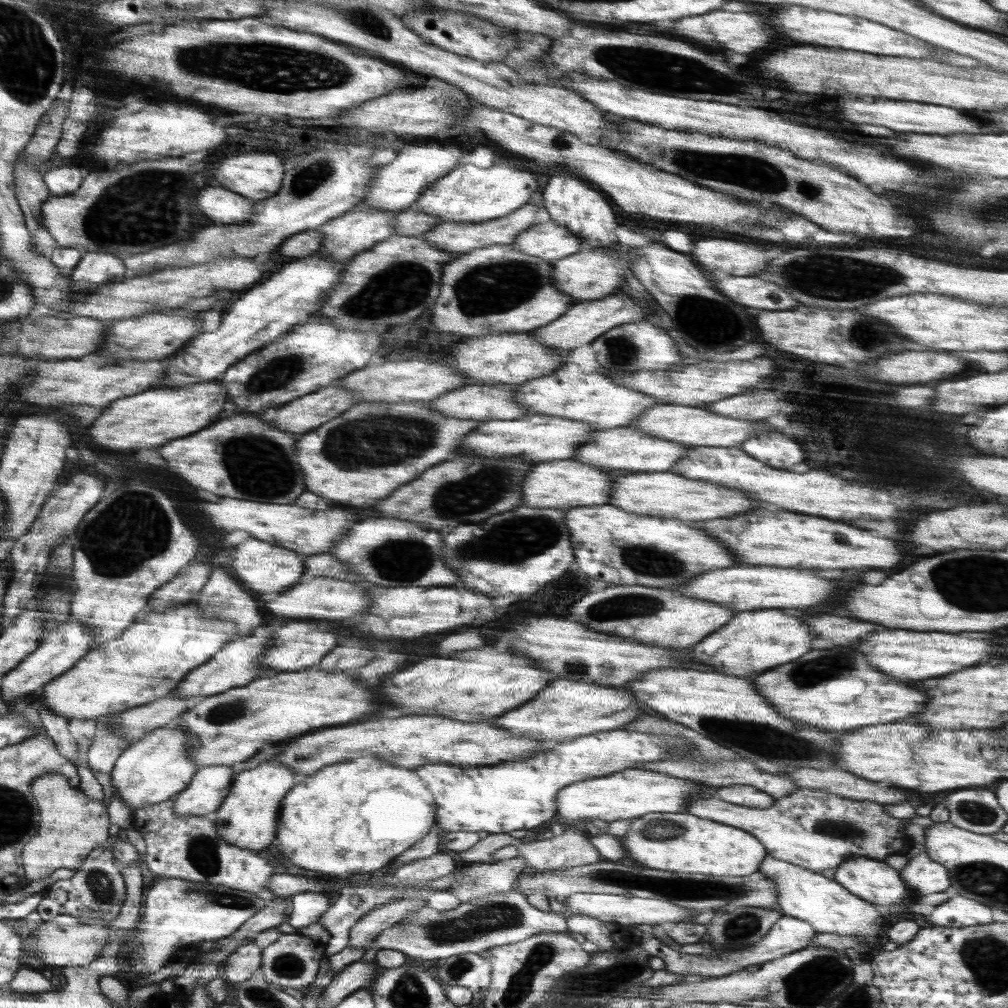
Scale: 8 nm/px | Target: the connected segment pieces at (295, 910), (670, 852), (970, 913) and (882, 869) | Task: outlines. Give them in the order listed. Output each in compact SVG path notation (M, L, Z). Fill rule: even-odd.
M296 892L291 896L292 912L289 912L290 920L286 920L292 928L304 928L309 924L318 922L318 918L330 908L330 902L322 894L314 892Z
M687 810L678 813L650 813L644 815L644 818L632 819L630 830L622 844L626 854L630 853L643 866L688 874L702 872L714 877L739 877L755 873L769 855L764 843L748 831L699 818Z
M956 895L952 900L936 906L929 915L929 924L960 928L964 926L984 925L992 922L991 907L981 905L979 902Z
M864 856L848 858L847 862L836 868L833 879L842 886L847 887L848 890L851 890L852 894L864 898L865 901L888 908L890 913L903 912L902 908L904 905L914 900L915 896L918 896L918 894L914 894L908 889L903 878L900 878L900 874L894 868L884 864L884 861L868 860L868 857Z

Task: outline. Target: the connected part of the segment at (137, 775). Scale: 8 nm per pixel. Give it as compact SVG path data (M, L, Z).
M171 724L158 728L136 741L118 760L111 774L112 784L126 804L134 812L144 806L157 805L191 786L201 765L191 758L192 735L184 728Z

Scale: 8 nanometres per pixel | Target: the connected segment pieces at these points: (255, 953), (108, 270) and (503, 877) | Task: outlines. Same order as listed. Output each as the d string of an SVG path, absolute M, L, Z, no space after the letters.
M256 943L240 945L236 953L228 959L228 966L225 968L225 979L231 983L242 983L253 977L260 968L262 960L262 948Z
M92 252L84 255L71 278L74 279L76 292L90 292L100 286L122 282L126 280L126 276L130 275L126 272L122 258L114 254Z
M519 854L497 863L471 863L468 868L462 867L452 888L444 890L452 891L462 903L484 898L492 893L506 893L514 888L514 882L518 882L520 872L527 865L526 859Z

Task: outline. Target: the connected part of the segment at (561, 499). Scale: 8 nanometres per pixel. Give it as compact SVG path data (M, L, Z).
M556 460L556 462L542 462L542 466L538 464L536 470L532 470L532 478L528 478L528 486L524 486L520 491L524 491L524 502L529 507L572 508L572 506L606 504L612 494L612 484L614 480L610 472L598 466L578 460Z

